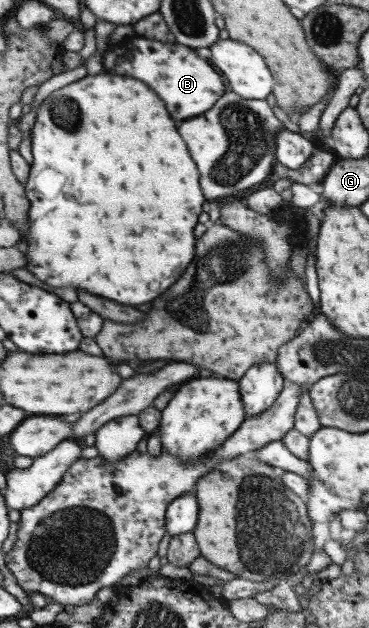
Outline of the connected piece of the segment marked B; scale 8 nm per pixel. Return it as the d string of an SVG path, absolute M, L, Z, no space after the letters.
M137 36L132 39L131 46L133 50L127 56L116 56L107 49L102 57L103 71L117 72L117 76L131 76L147 84L165 102L169 116L173 116L175 120L187 120L209 110L224 93L222 76L217 74L205 58L199 57L197 50L189 49L177 42L168 44Z

